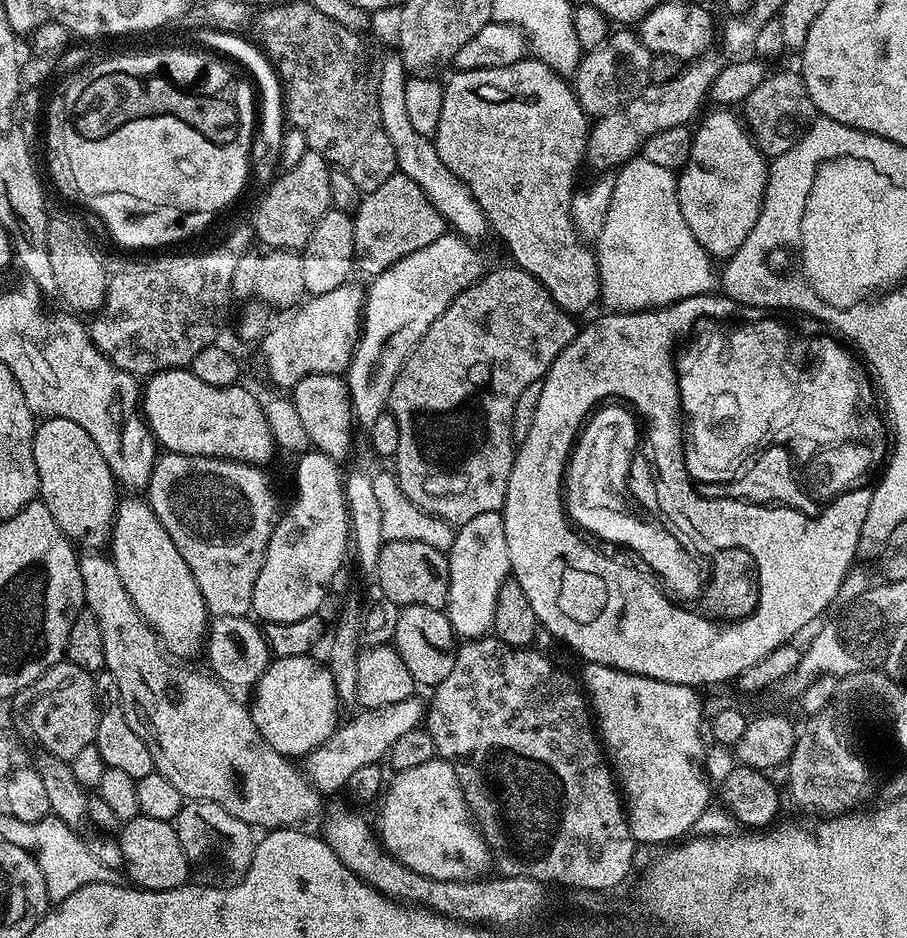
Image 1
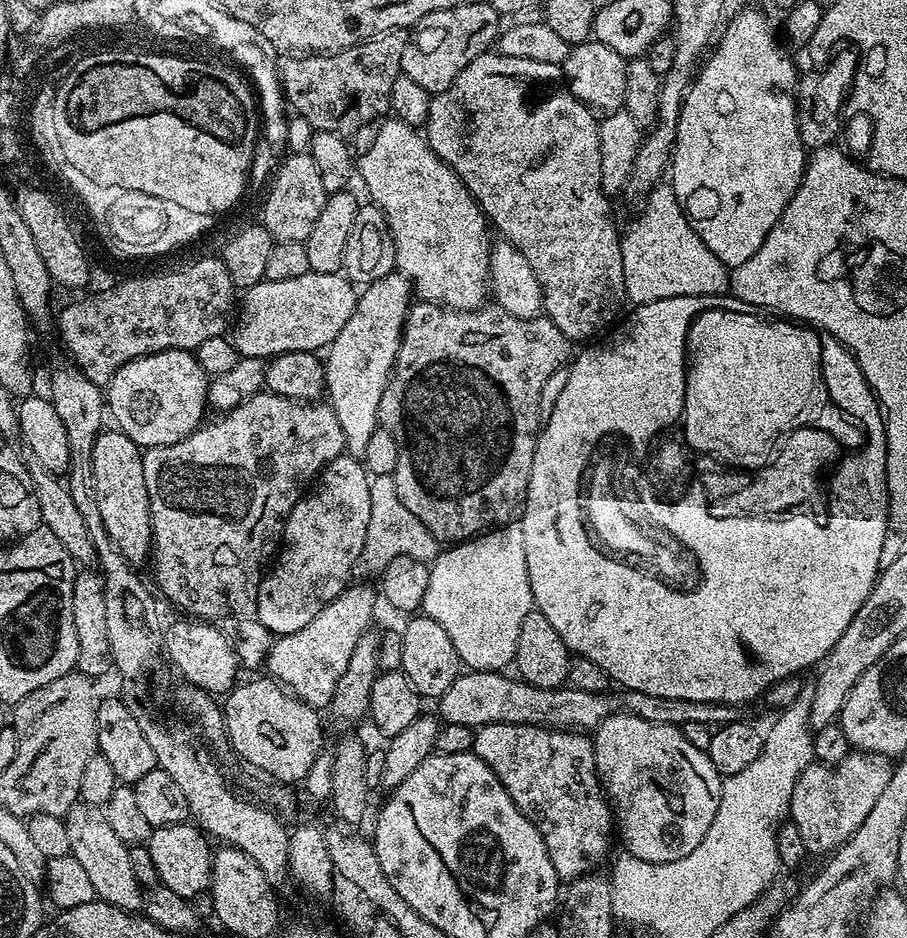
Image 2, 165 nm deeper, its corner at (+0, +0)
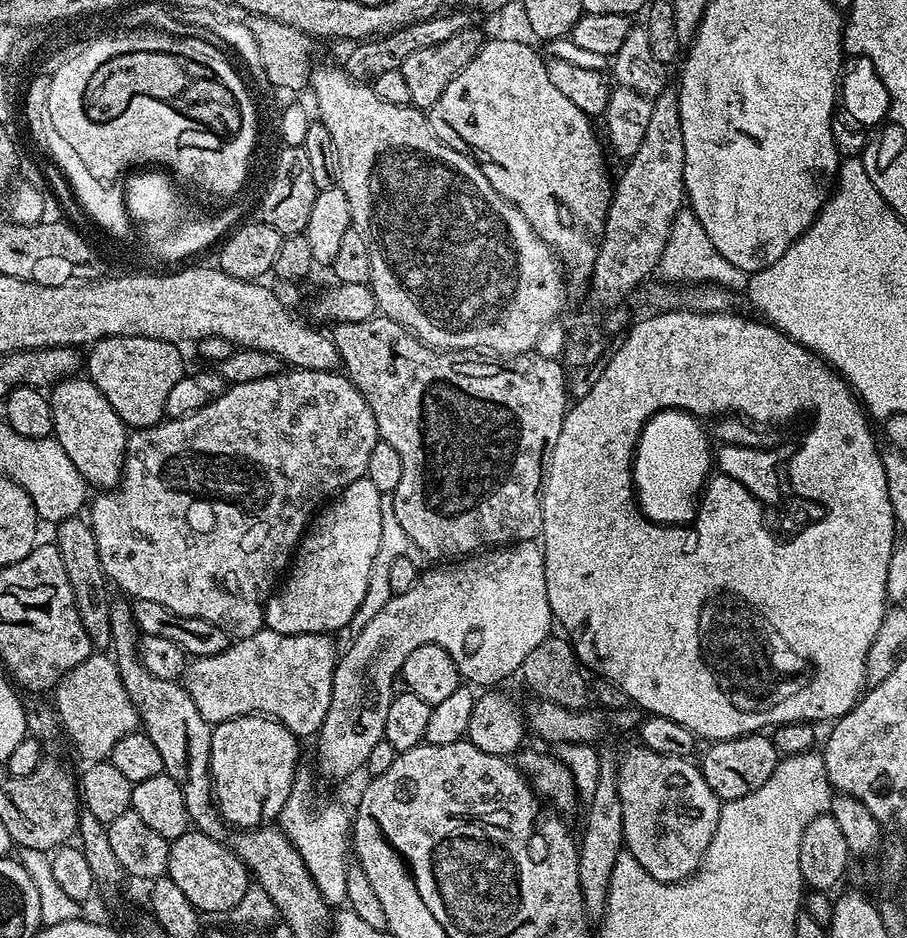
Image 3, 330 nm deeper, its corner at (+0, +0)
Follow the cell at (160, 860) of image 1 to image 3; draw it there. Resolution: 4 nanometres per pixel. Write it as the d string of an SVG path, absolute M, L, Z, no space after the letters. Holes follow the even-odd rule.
M189 830L182 838L171 841L168 845L169 876L175 885L186 894L196 911L231 913L238 902L242 902L242 894L250 887L250 873L247 866L232 852L224 840L215 840L199 830Z

